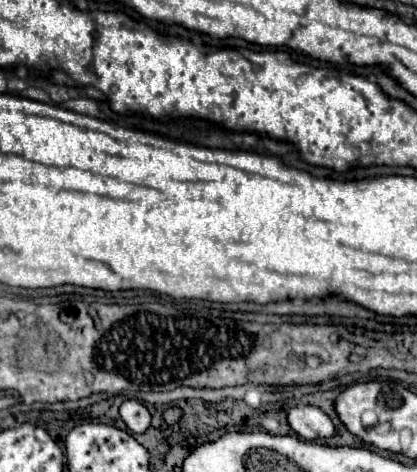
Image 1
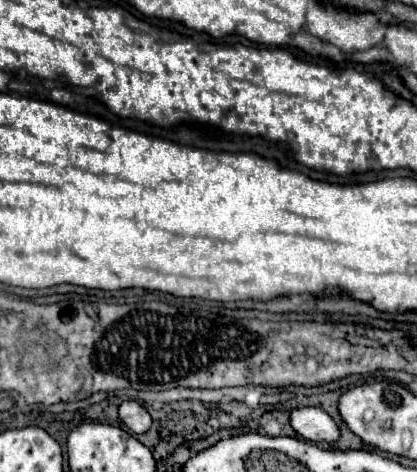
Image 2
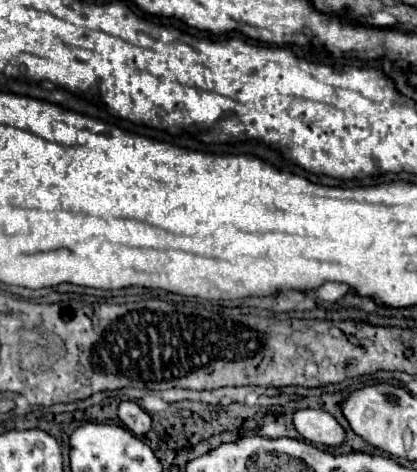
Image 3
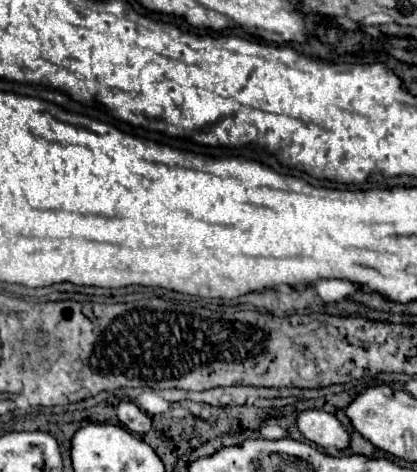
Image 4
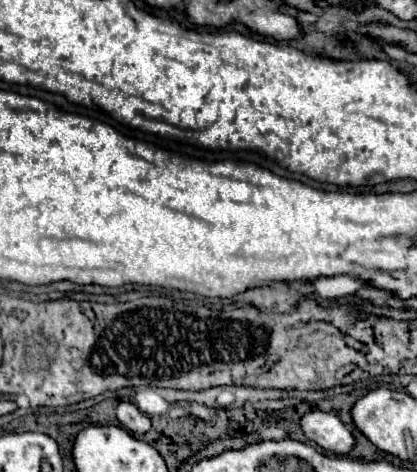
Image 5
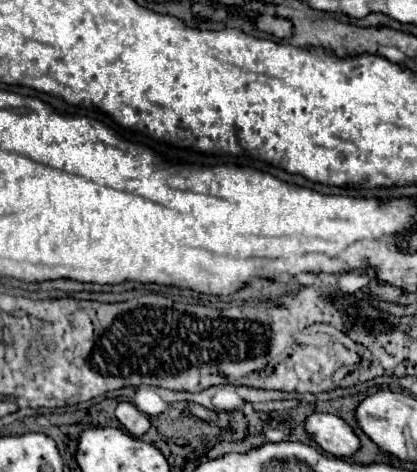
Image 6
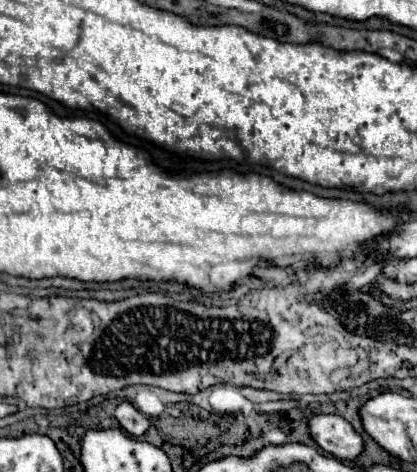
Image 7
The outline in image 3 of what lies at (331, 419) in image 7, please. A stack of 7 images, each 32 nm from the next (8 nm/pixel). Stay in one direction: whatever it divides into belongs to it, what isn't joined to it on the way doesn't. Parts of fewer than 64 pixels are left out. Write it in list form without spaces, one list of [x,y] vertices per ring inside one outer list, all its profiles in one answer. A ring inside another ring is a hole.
[[[306,408],[294,412],[294,428],[308,442],[324,446],[340,446],[344,442],[344,430],[340,424],[322,408]]]

